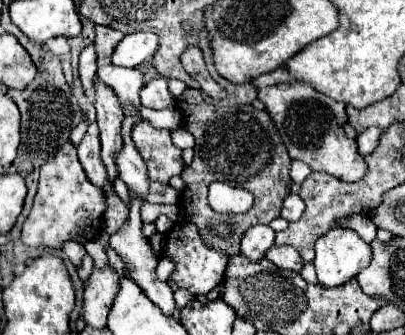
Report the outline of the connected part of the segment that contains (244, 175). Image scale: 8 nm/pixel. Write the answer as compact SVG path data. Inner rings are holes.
M188 88L176 100L176 104L184 116L184 126L192 132L192 136L196 140L194 162L190 166L186 166L184 172L180 174L186 184L186 188L180 194L180 208L184 210L186 218L198 226L198 232L204 234L204 238L206 238L204 244L208 248L216 248L216 250L226 252L228 256L234 256L240 252L242 234L250 226L270 224L274 218L280 216L282 198L288 194L288 182L290 182L288 172L290 172L292 160L290 160L286 146L284 146L284 142L282 142L270 114L266 110L256 110L254 106L230 106L230 108L214 106L214 104L204 102L202 92L194 90L194 88ZM258 134L260 134L260 138L258 138ZM214 180L250 190L254 194L254 206L248 212L240 215L227 216L214 212L204 198L196 196L196 194L206 192L208 184ZM198 188L202 188L202 190L198 192ZM210 220L232 224L234 234L226 240L212 240L212 234L208 232Z

